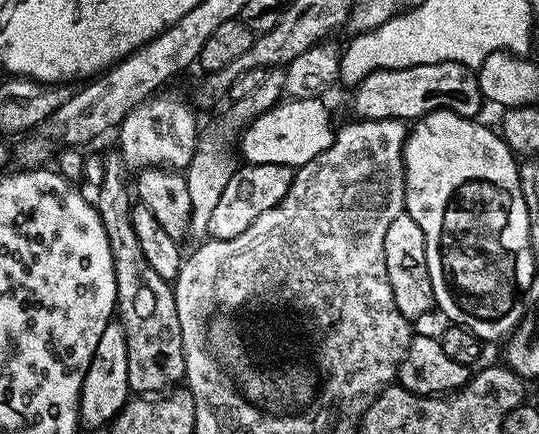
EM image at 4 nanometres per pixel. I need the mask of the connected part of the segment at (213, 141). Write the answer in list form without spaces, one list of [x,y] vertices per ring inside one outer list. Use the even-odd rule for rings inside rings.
[[[282,67],[268,68],[265,78],[261,78],[261,83],[249,94],[244,94],[241,98],[231,100],[228,108],[219,116],[219,121],[200,135],[195,142],[195,153],[185,169],[187,185],[189,186],[189,199],[193,208],[191,210],[191,231],[192,237],[207,236],[209,230],[209,217],[213,215],[213,210],[217,202],[221,199],[221,194],[225,186],[229,186],[229,178],[237,171],[231,158],[231,148],[236,147],[241,133],[251,125],[261,114],[265,114],[274,104],[280,103],[287,87],[287,74]]]

